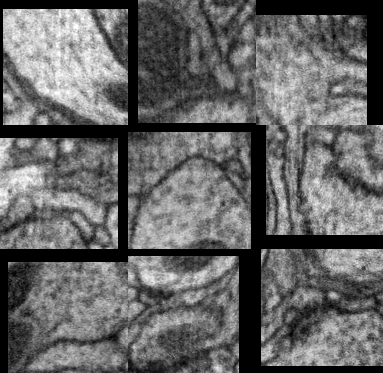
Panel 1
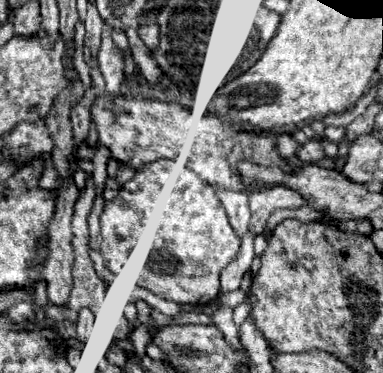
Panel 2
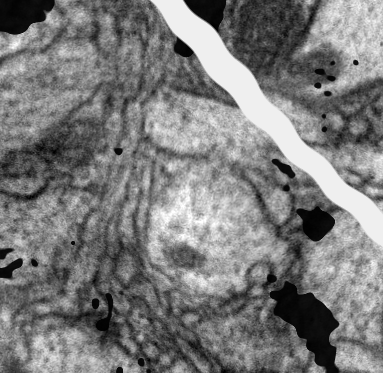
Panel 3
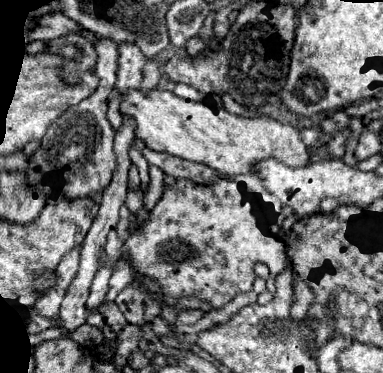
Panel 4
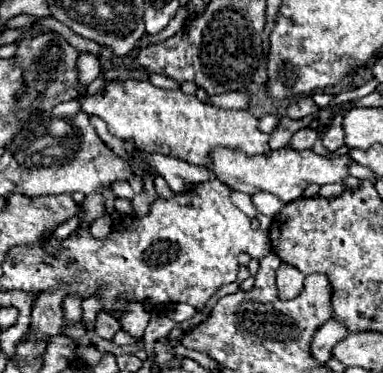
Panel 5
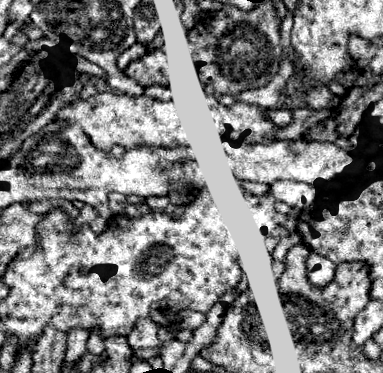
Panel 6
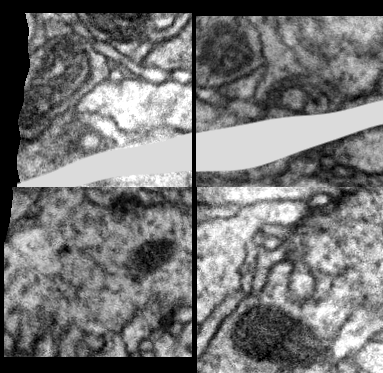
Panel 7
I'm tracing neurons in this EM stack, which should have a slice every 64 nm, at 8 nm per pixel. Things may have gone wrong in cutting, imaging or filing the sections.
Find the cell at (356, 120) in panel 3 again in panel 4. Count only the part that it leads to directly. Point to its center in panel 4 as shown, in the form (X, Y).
(337, 146)

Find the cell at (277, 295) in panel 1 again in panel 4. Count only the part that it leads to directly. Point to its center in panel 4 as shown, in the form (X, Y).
(128, 339)

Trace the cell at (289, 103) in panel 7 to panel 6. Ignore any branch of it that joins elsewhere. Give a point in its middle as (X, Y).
(319, 98)

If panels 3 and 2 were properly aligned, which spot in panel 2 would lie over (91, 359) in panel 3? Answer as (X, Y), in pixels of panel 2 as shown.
(44, 372)

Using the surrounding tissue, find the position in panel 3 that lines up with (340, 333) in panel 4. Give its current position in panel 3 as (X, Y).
(341, 332)

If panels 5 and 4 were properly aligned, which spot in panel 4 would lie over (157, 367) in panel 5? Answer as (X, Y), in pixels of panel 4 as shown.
(169, 367)

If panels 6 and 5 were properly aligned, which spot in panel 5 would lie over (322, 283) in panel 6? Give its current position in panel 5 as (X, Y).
(293, 289)

